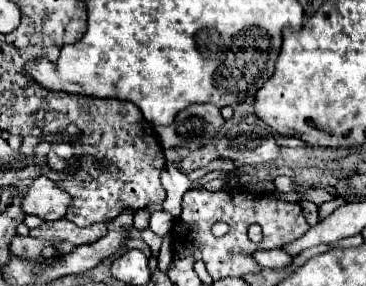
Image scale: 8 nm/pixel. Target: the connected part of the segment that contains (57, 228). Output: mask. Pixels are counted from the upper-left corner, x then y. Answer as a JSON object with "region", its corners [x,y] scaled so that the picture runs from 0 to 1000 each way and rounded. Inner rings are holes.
{"region":[[[167,762],[145,776],[117,776],[107,797],[79,804],[79,818],[117,839],[178,839],[178,846],[194,846],[199,860],[216,860],[216,853],[249,853],[281,832],[292,818],[292,797],[298,797],[298,776],[265,776],[254,790],[216,797],[199,776]]]}

